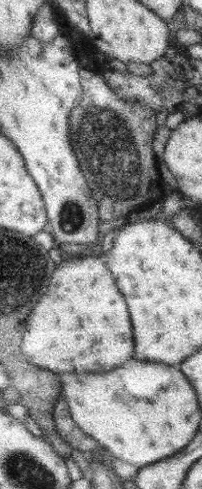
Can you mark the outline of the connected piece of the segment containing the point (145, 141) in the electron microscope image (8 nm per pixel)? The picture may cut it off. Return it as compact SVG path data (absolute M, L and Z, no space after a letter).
M82 68L81 74L85 99L73 110L71 138L75 153L79 152L81 169L100 202L102 222L128 216L164 200L170 191L168 186L163 186L166 183L159 174L159 159L151 146L159 128L159 111L125 100L100 71Z

